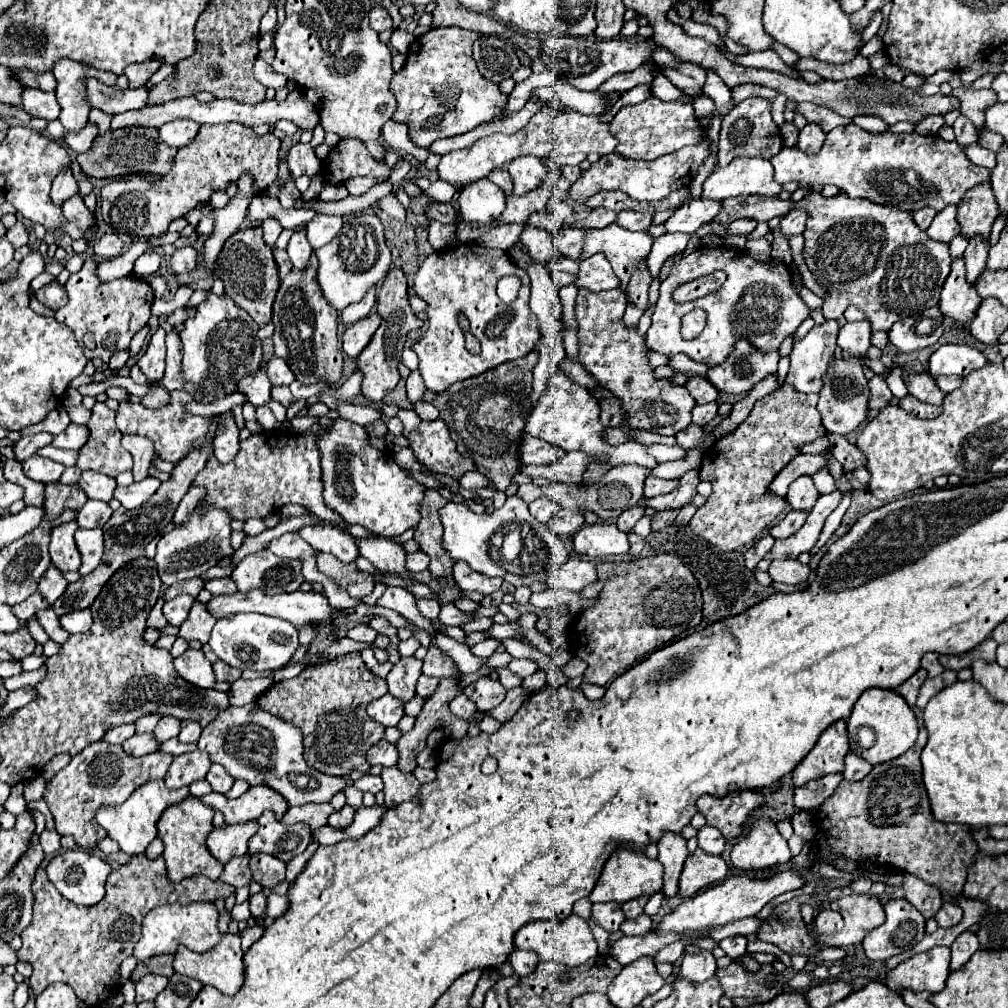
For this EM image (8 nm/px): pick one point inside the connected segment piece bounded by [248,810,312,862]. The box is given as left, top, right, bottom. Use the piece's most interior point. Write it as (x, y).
(273, 837)

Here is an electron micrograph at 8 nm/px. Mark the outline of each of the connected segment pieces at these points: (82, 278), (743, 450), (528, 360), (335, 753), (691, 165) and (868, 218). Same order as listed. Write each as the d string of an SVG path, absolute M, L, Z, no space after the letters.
M86 258L80 272L70 274L64 288L68 292L70 302L64 308L56 310L56 320L60 324L66 324L68 328L72 328L78 342L82 342L82 336L86 332L94 334L94 338L96 338L94 350L88 350L82 344L82 350L88 360L102 358L102 362L106 364L114 352L130 346L134 332L140 330L150 318L150 306L154 300L150 284L144 280L138 280L134 276L124 276L124 278L112 280L112 282L100 282L96 278L96 262L92 258Z
M782 384L776 392L754 404L748 418L728 436L716 440L702 458L700 480L712 484L712 494L690 520L696 536L708 544L732 552L746 548L762 536L772 522L788 510L786 498L768 494L768 482L800 454L800 448L826 434L816 410L818 394L798 394L792 386Z
M536 350L524 358L504 362L468 382L456 382L440 392L432 404L440 410L452 440L456 440L460 456L472 458L476 470L490 478L498 490L506 490L512 476L518 472L518 444L524 430L526 416L516 410L516 404L532 390L532 368L538 362Z
M350 652L344 654L336 660L330 660L326 664L316 664L316 666L308 666L304 668L304 672L292 680L284 680L278 684L272 684L264 694L258 696L258 706L262 710L268 710L270 714L282 716L284 720L292 722L294 726L298 726L304 734L304 758L306 762L316 768L318 772L324 774L332 774L332 776L348 776L352 770L368 770L368 762L366 762L366 752L372 744L376 744L378 740L382 740L384 736L384 726L376 724L372 718L368 718L366 714L366 706L384 696L388 692L386 680L376 676L360 658L360 652Z
M714 114L712 116L704 116L704 118L698 118L700 122L700 128L704 130L704 138L696 144L696 146L684 146L682 150L676 150L668 156L662 156L662 158L656 158L652 162L644 162L644 160L630 160L630 158L620 158L620 154L606 154L602 156L598 162L594 162L584 174L582 178L570 186L568 194L574 202L578 204L584 204L590 196L602 192L602 190L622 190L626 192L632 200L640 200L640 202L652 202L652 200L660 200L660 198L666 198L668 194L680 190L682 186L688 186L696 174L698 174L698 168L700 164L710 156L710 138L708 138L708 128L710 128L710 122L712 122Z
M810 192L800 202L752 194L726 198L720 214L710 224L728 226L740 218L768 222L770 218L786 216L794 208L804 208L808 212L804 260L816 282L828 294L822 304L824 318L832 318L844 326L844 312L854 304L866 314L872 330L890 330L900 318L922 314L938 304L940 290L952 266L948 244L930 240L928 234L916 226L912 214L900 208L866 202L862 198L848 198L844 192L832 198L824 198L820 192Z

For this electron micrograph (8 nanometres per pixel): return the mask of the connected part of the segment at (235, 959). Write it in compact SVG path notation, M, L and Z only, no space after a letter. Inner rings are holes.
M222 934L222 940L208 952L204 954L196 954L192 950L188 950L186 946L180 946L176 950L174 956L174 970L178 974L190 976L194 980L200 980L202 984L210 984L214 988L218 988L222 994L236 994L244 982L244 962L242 962L242 948L240 948L240 936L234 934Z

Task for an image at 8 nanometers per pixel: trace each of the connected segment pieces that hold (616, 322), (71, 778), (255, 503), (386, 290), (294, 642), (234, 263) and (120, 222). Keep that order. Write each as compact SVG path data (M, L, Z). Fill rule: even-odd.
M620 288L616 290L606 290L600 294L592 294L592 290L578 290L576 296L576 322L578 322L578 358L586 366L586 370L604 386L608 388L614 396L622 400L622 410L630 418L632 428L642 428L642 430L652 430L664 436L676 436L680 430L688 428L692 424L692 408L696 406L696 400L688 394L686 388L672 384L668 378L656 380L652 374L652 366L648 364L646 358L646 344L644 338L638 336L636 330L626 330L622 324L624 316L624 294Z
M104 740L86 746L80 754L76 754L70 764L60 770L46 786L44 800L56 820L56 830L62 836L72 836L76 844L84 850L96 848L96 842L106 834L100 830L94 814L102 806L112 806L112 802L124 802L136 788L144 782L164 778L168 766L172 764L172 754L152 752L142 758L128 756L122 746L106 744Z
M286 430L252 434L248 440L240 442L240 452L230 464L220 464L216 458L210 458L206 468L196 476L194 484L204 484L208 488L204 502L212 508L230 510L230 514L242 522L276 514L286 504L302 504L320 520L330 522L348 534L344 518L334 516L334 512L324 506L316 436L294 436Z
M394 268L388 272L388 276L382 282L382 288L378 292L378 304L376 304L378 314L382 316L382 324L378 332L374 334L372 342L366 346L366 350L358 356L358 368L364 372L364 382L362 382L362 394L372 400L372 402L382 402L388 392L394 390L394 386L400 380L398 374L398 364L402 358L402 350L406 344L406 334L414 328L422 326L422 320L416 318L416 314L410 308L408 302L408 280L402 268Z
M234 614L218 618L212 630L210 642L214 654L240 670L278 670L288 664L290 656L298 648L298 632L290 622L264 614Z
M260 226L238 230L224 242L222 252L216 260L216 276L222 278L222 282L226 286L226 294L236 302L236 306L246 310L258 326L264 326L270 322L272 302L274 302L278 284L280 284L278 266L274 262L274 254L272 254L274 248L270 248L262 236L264 236L264 232Z
M202 124L196 138L178 150L174 168L156 182L148 180L110 180L102 188L100 214L120 234L132 236L160 236L168 230L168 224L182 218L198 202L208 200L214 190L226 190L230 182L236 182L244 172L250 172L258 192L264 192L272 184L272 176L278 174L278 150L280 140L274 134L258 136L252 128L242 124Z

